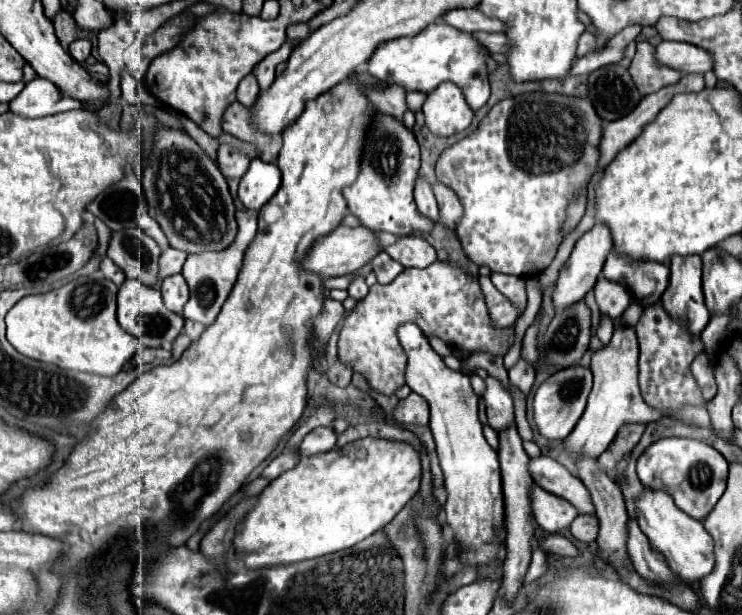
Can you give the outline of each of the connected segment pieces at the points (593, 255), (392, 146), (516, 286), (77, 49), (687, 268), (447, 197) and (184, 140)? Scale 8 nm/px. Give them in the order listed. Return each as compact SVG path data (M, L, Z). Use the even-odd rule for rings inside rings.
M593 226L589 232L585 232L585 234L577 240L577 244L575 244L575 248L573 248L569 260L567 260L565 266L559 270L559 278L557 278L557 282L555 282L553 304L555 304L555 310L557 310L557 312L561 312L561 310L569 308L571 304L575 304L575 302L579 302L579 300L585 298L585 294L595 286L597 276L601 274L601 268L603 268L603 260L607 258L609 252L611 252L611 234L607 232L607 228Z
M375 112L365 134L359 176L351 186L343 188L351 214L355 214L361 224L373 232L385 230L395 236L429 232L433 222L417 212L413 198L413 179L418 175L420 164L420 148L413 132L405 128L401 120Z
M492 273L491 281L497 290L511 300L519 312L525 310L527 306L527 294L525 294L525 280L521 276L505 275L501 273Z
M87 38L75 40L75 42L71 42L71 46L69 46L69 54L71 54L77 62L81 62L81 64L87 60L87 56L91 56L91 50L93 50L93 44L91 44Z
M675 256L669 268L669 286L661 296L661 304L671 320L687 328L689 334L699 336L709 322L701 290L701 256Z
M441 182L431 184L431 190L437 198L437 204L439 204L439 210L441 210L441 216L443 216L443 224L447 228L455 228L459 216L463 214L463 208L461 208L461 202L459 202L457 194Z
M159 126L155 146L143 168L143 188L151 216L163 228L169 246L187 254L225 250L237 236L235 204L217 162L183 130Z

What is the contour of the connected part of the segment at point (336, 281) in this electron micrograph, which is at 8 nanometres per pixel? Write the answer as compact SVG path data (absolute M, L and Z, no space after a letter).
M347 276L329 278L325 280L324 285L328 295L332 289L347 289L350 285L350 280Z

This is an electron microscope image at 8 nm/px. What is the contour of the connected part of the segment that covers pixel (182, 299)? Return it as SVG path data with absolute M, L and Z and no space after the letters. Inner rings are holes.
M173 274L173 276L167 276L161 284L161 294L163 294L163 302L169 310L173 312L179 312L183 310L185 302L189 300L189 286L183 278L183 274Z

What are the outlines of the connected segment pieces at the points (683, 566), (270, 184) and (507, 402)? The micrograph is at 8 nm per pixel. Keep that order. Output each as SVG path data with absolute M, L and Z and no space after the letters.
M643 486L641 494L637 498L639 500L635 500L635 520L637 520L639 528L643 530L643 534L649 536L651 546L665 556L667 564L671 564L671 568L675 568L675 572L679 572L679 576L683 576L683 582L701 580L707 572L711 572L713 544L711 544L711 536L705 530L705 526L701 524L701 520L695 520L695 518L687 516L685 512L681 512L665 490L655 490L655 488Z
M255 158L251 160L249 170L239 182L239 200L249 210L261 210L279 190L279 184L281 184L281 170L277 168L277 164Z
M487 376L485 378L485 392L483 392L483 400L485 400L485 408L487 408L487 422L499 432L499 428L503 428L503 424L511 424L513 416L513 400L511 394L507 392L507 388L501 384L501 380Z

